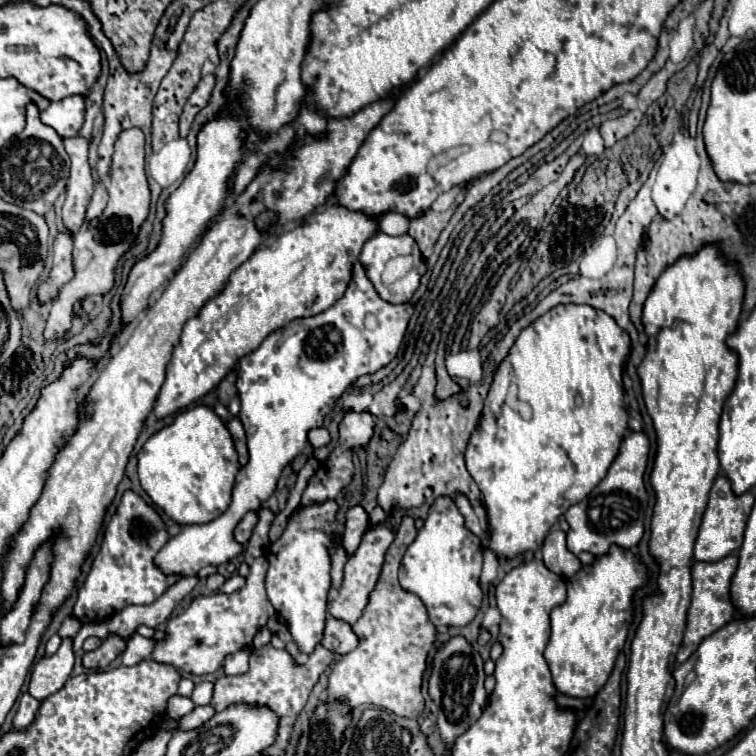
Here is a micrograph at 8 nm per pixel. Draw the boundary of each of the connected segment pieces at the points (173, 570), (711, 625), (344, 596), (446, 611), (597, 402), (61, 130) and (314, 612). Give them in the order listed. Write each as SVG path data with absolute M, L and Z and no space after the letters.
M360 262L354 264L352 268L352 282L348 284L346 294L330 306L326 312L320 312L318 316L304 318L304 320L294 320L282 330L272 332L254 352L246 354L240 360L240 370L238 370L238 398L240 398L240 422L246 430L248 438L248 452L250 460L240 472L236 474L236 484L232 490L232 502L222 512L218 518L206 522L206 524L192 524L184 526L182 532L174 538L168 540L168 544L158 552L154 562L162 572L170 574L180 574L180 576L196 576L200 568L212 564L218 566L222 562L232 560L242 552L242 544L238 544L232 536L236 524L244 518L246 512L250 510L260 510L262 504L272 496L278 476L282 468L304 448L306 436L312 428L320 428L324 416L334 408L336 400L344 394L344 390L356 382L364 374L374 374L398 354L398 348L402 344L408 320L412 316L414 308L410 304L390 304L384 302L378 292L374 290L374 284L368 280L366 270Z
M730 554L718 562L694 562L692 564L692 604L688 608L684 642L676 656L678 664L688 660L688 656L698 648L698 644L706 636L710 636L712 632L716 632L718 628L728 624L738 614L736 606L732 602L732 594L730 594L730 584L732 584L732 576L734 576L736 568L738 568L736 554Z
M378 524L378 526L370 528L364 534L362 544L348 558L348 562L344 566L344 582L342 582L342 588L338 590L338 594L334 596L334 600L328 606L328 612L334 618L338 618L338 620L342 620L346 624L354 624L362 616L362 610L366 608L366 604L370 600L370 592L374 590L374 586L376 586L378 578L380 578L380 568L382 568L382 562L384 562L384 554L388 550L388 546L392 544L392 540L394 540L394 532L386 524Z
M438 498L430 506L428 518L418 532L416 540L408 546L402 566L400 584L404 590L422 598L430 620L436 626L466 626L474 620L482 606L480 570L482 570L482 542L474 536L460 514L458 506L450 498Z
M558 304L554 308L550 308L544 316L540 316L538 320L534 320L528 328L524 328L520 332L520 336L516 338L514 346L508 352L508 358L504 362L510 360L510 368L512 368L512 382L518 386L518 398L528 402L532 406L532 418L524 420L516 410L512 410L508 404L502 404L498 408L492 410L490 400L486 400L484 404L484 414L482 414L482 422L480 426L476 426L474 434L470 436L468 448L466 448L466 466L470 476L474 478L474 482L478 484L482 498L484 498L484 508L488 514L488 524L492 526L492 536L488 538L486 546L490 550L494 550L494 554L498 558L514 558L516 554L522 552L536 552L546 536L546 532L550 530L550 526L558 520L560 514L564 514L570 506L578 504L580 500L584 500L588 496L588 492L606 476L610 464L614 462L614 458L620 452L620 444L628 432L628 412L624 406L624 390L622 390L622 372L624 372L624 364L626 358L630 356L630 336L626 330L622 330L616 320L612 316L608 316L606 312L586 306L586 304Z
M74 94L64 100L50 102L50 106L42 112L42 122L54 128L58 136L72 138L78 136L78 130L84 124L84 114L86 114L84 96Z
M326 500L322 504L310 504L300 506L288 520L288 526L284 534L270 546L268 550L268 574L266 574L266 590L272 606L276 608L278 616L288 624L290 634L298 648L304 654L310 654L322 640L324 632L324 618L326 618L326 606L328 606L328 590L330 590L330 550L338 544L340 532L338 532L338 504L334 500Z

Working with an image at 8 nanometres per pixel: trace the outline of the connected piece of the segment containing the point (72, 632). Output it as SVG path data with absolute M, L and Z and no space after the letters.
M68 616L68 618L62 622L58 634L60 634L62 638L66 638L66 636L72 638L72 636L76 636L76 632L80 630L80 626L82 626L82 624L78 624L78 620L74 620L74 616Z

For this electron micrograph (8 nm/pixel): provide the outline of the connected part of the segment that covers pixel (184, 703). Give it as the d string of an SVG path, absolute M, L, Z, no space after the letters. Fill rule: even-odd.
M174 694L174 696L168 700L166 718L168 718L168 720L178 720L178 718L182 718L184 714L188 714L188 712L192 712L192 710L194 710L194 702L192 702L188 696Z

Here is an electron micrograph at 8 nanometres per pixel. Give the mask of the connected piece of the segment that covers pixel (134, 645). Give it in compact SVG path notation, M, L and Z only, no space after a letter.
M134 634L132 640L127 642L126 652L122 656L122 664L124 666L134 666L134 664L150 658L154 646L156 646L156 642L152 638L144 638L140 634Z

